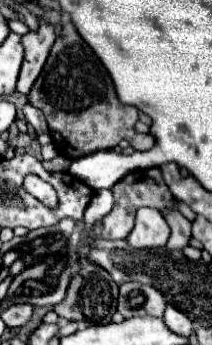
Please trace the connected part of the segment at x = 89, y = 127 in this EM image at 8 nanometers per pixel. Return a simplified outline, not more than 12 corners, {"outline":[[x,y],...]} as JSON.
{"outline":[[72,22],[28,94],[72,160],[128,140],[138,108]]}

